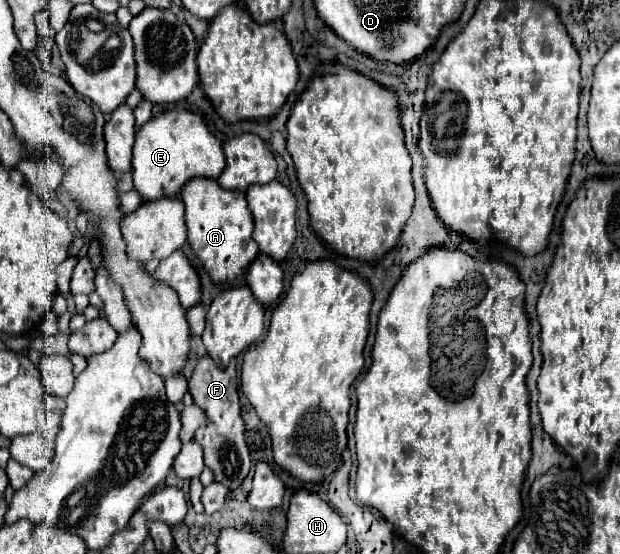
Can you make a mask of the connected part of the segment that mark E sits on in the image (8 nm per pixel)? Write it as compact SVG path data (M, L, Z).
M165 110L159 116L153 116L147 124L143 124L137 130L135 146L133 146L133 184L143 200L153 200L153 198L161 198L161 196L177 196L187 180L191 180L195 176L205 176L205 178L217 180L219 174L223 172L223 168L225 168L225 160L223 160L221 142L207 128L205 120L195 112Z

